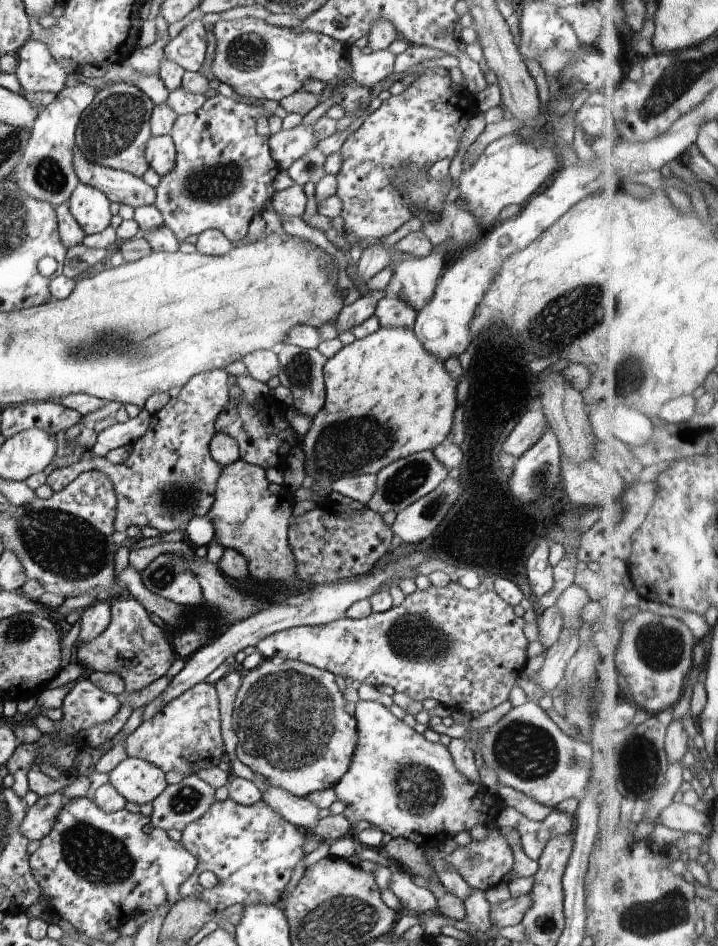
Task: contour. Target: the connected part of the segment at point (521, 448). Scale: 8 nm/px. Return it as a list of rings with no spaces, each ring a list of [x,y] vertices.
[[[542,411],[527,412],[502,446],[502,451],[516,461],[542,438],[548,426]]]

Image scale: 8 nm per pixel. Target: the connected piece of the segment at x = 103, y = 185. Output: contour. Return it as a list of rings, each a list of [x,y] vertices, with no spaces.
[[[76,145],[74,167],[79,182],[104,192],[110,203],[120,203],[134,209],[155,205],[156,190],[145,182],[144,177],[137,178],[123,171],[88,162]]]

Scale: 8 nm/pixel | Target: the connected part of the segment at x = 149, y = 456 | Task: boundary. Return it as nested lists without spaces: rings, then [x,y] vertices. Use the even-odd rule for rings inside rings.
[[[223,369],[212,370],[195,375],[183,388],[176,398],[170,398],[170,402],[153,414],[150,426],[142,436],[132,444],[133,448],[127,460],[121,464],[112,464],[106,457],[92,456],[91,451],[85,451],[80,460],[72,462],[70,466],[62,466],[54,470],[47,477],[46,485],[50,486],[54,493],[63,490],[68,484],[76,480],[77,476],[88,470],[94,469],[106,474],[114,486],[117,500],[117,512],[115,518],[115,531],[125,532],[130,526],[145,526],[155,528],[160,534],[175,530],[186,531],[190,520],[194,516],[209,514],[214,503],[215,486],[220,477],[222,466],[214,461],[210,454],[209,445],[217,434],[216,420],[222,410],[230,403],[229,387],[231,377]]]

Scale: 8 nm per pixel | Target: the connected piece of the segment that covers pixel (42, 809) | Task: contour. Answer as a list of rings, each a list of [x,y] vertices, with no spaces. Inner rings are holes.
[[[61,792],[40,797],[34,806],[30,806],[26,810],[26,816],[24,816],[18,832],[28,841],[42,840],[44,836],[50,834],[50,830],[56,822],[58,810],[62,810],[70,800]]]

